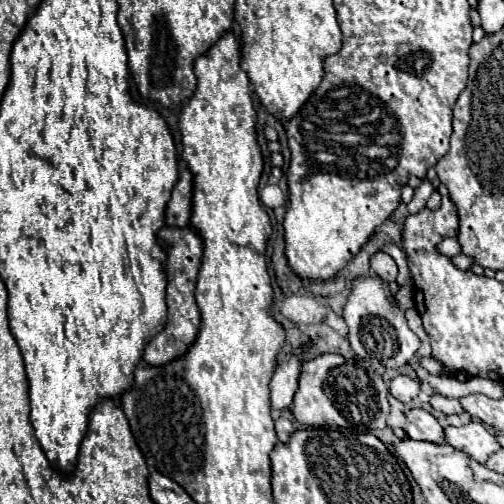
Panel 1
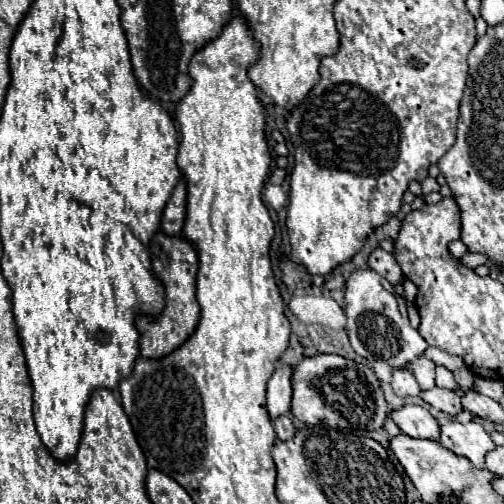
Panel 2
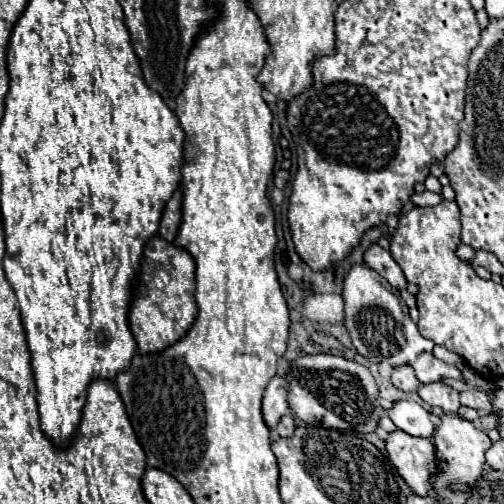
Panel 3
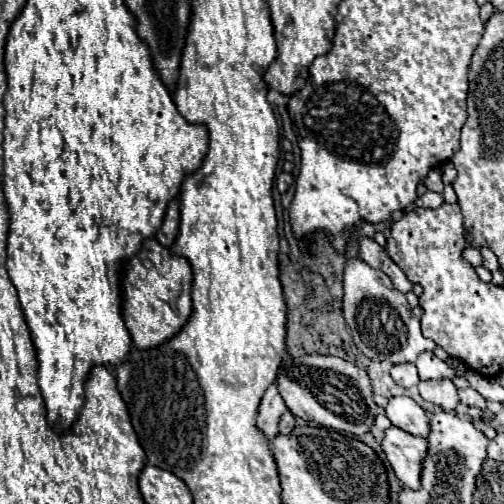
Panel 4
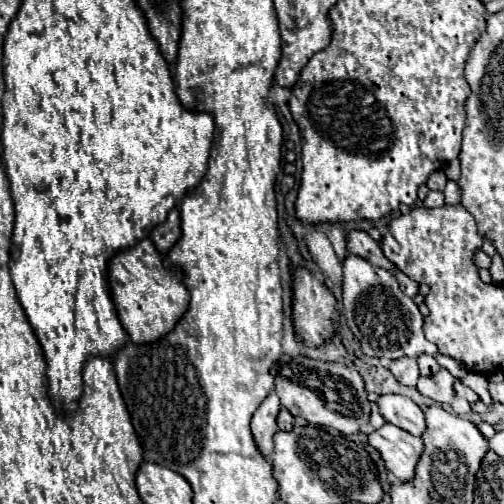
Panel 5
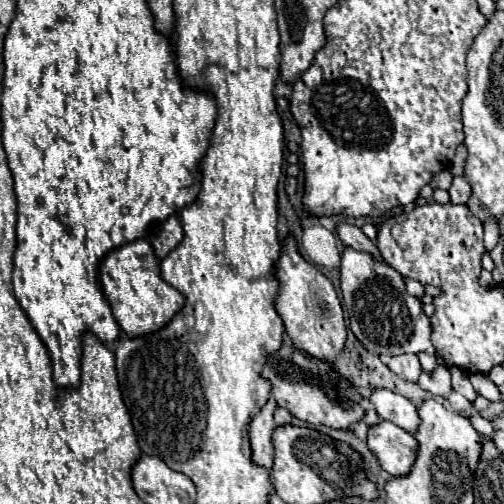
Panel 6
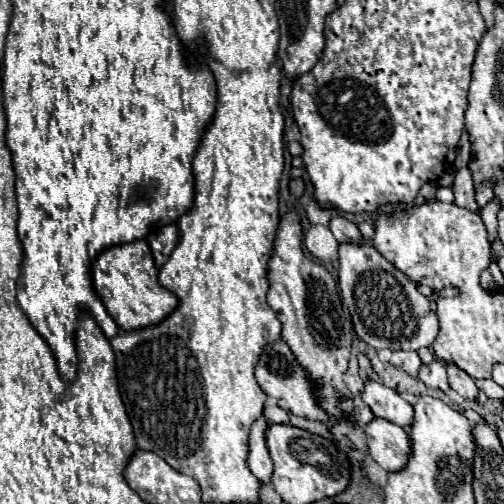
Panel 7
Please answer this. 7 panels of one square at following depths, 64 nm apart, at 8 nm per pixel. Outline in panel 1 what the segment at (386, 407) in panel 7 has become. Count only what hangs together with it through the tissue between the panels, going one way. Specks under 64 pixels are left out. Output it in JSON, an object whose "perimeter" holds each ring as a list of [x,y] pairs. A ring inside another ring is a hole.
{"perimeter":[[[420,408],[406,412],[404,432],[412,440],[424,440],[424,442],[434,442],[434,444],[444,442],[444,430],[438,424],[438,420],[430,412],[420,410]]]}

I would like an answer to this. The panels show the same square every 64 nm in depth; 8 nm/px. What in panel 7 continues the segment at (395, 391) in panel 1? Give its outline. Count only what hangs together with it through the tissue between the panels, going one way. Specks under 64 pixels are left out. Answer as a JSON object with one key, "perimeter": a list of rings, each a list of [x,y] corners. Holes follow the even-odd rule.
{"perimeter":[[[398,350],[398,352],[392,354],[390,364],[394,368],[398,368],[398,370],[402,370],[402,372],[414,376],[414,378],[418,378],[418,370],[420,370],[422,362],[420,362],[420,358],[418,358],[416,352],[402,352],[402,350]]]}

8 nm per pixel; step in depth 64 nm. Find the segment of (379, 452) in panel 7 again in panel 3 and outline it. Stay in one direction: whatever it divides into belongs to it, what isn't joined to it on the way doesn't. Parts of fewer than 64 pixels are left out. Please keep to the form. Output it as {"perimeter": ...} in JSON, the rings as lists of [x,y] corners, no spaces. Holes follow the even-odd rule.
{"perimeter":[[[402,430],[388,434],[386,452],[414,494],[426,496],[438,476],[436,446],[430,438],[414,438]]]}

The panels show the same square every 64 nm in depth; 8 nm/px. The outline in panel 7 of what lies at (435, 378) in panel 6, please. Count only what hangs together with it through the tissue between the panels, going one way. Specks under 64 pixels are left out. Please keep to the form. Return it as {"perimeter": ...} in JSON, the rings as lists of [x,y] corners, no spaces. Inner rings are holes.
{"perimeter":[[[434,360],[430,366],[422,364],[418,378],[420,378],[428,388],[442,390],[442,392],[448,392],[448,390],[450,390],[450,386],[448,386],[448,376],[446,376],[446,364],[444,364],[442,360]]]}

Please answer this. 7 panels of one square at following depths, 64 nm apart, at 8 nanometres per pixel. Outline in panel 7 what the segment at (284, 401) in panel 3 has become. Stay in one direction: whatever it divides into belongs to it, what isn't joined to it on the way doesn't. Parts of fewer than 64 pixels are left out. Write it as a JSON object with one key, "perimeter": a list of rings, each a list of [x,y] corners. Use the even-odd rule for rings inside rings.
{"perimeter":[[[260,416],[252,424],[252,428],[250,428],[250,454],[248,454],[250,470],[264,484],[268,484],[270,476],[272,476],[272,458],[270,458],[268,446],[266,446],[266,430],[268,430],[268,426],[270,426],[270,422],[266,420],[266,416]]]}

